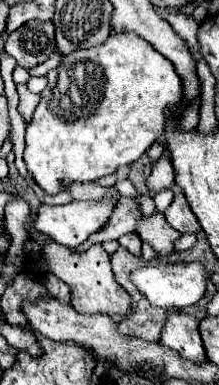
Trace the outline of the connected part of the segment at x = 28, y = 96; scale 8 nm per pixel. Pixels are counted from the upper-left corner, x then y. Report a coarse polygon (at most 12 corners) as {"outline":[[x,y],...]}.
{"outline":[[17,85],[19,113],[25,123],[41,101],[37,93],[31,93],[27,85]]}

